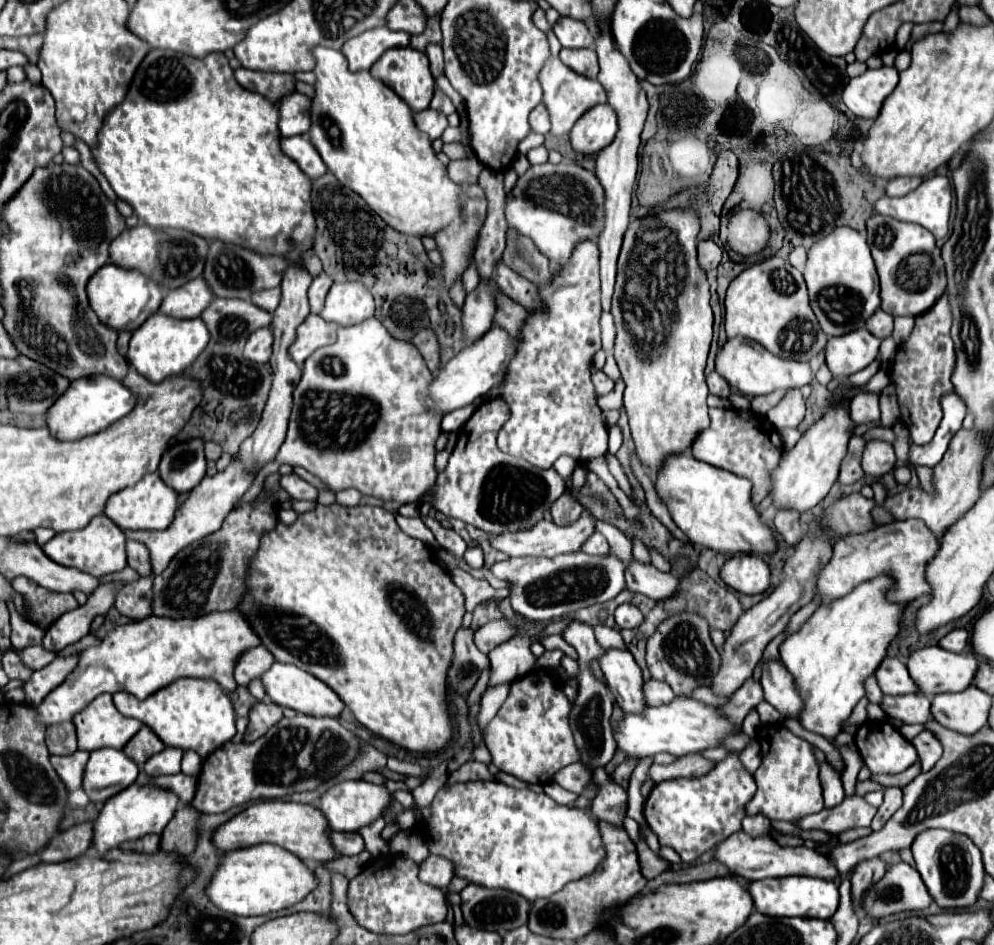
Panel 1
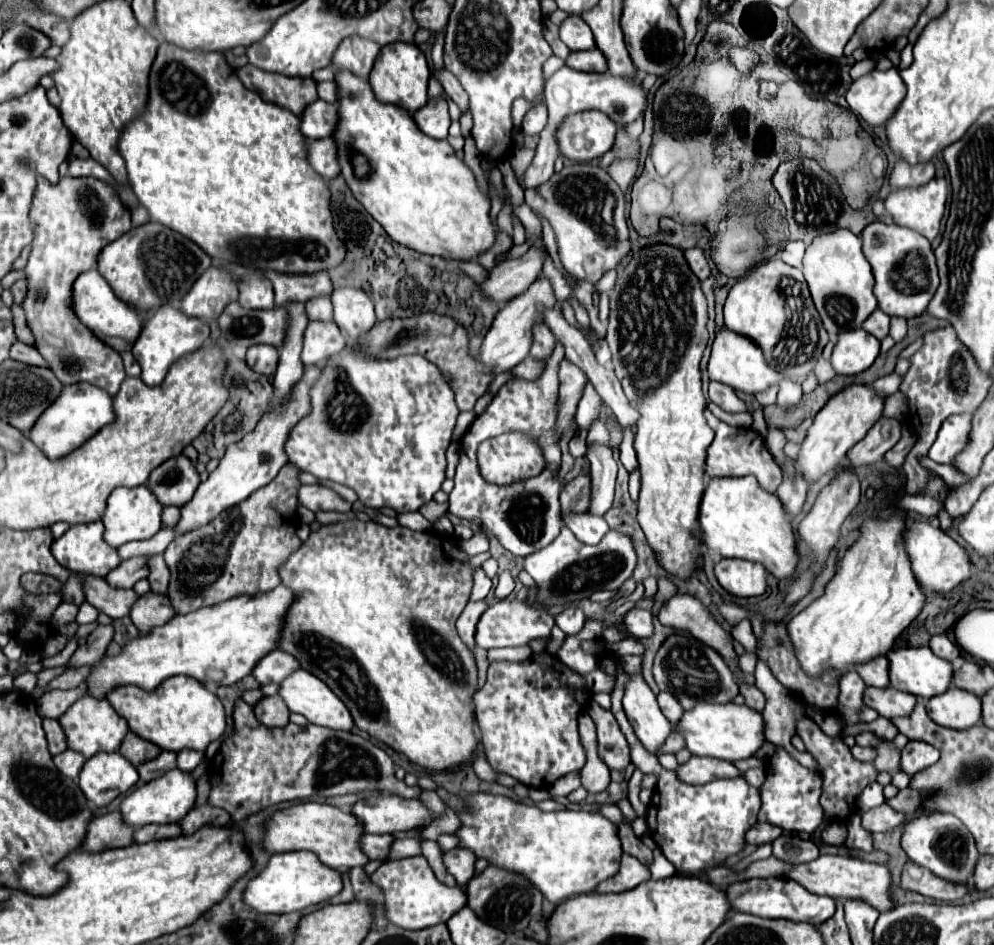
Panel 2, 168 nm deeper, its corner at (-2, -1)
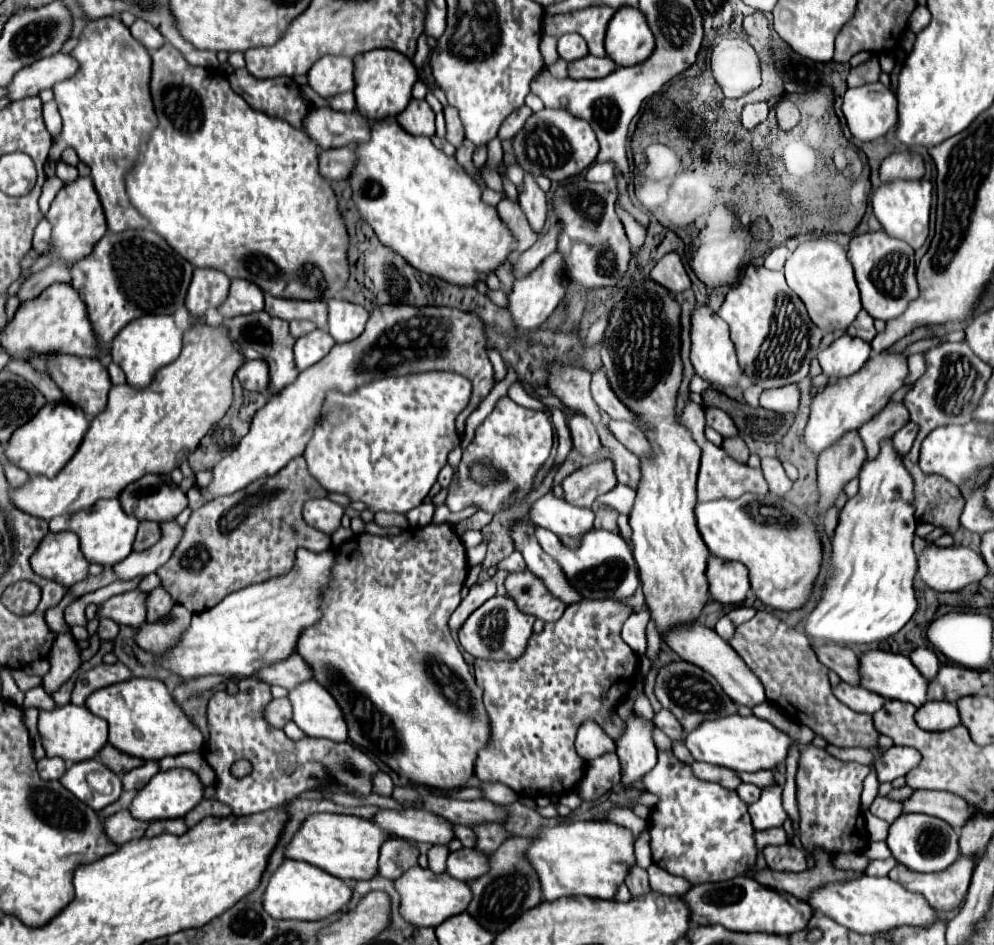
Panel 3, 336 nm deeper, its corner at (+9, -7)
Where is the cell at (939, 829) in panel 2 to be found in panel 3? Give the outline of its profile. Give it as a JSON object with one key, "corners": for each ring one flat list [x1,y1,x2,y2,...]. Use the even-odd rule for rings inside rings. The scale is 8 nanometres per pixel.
{"corners":[[903,813,899,819,893,821,891,829,889,829,889,837,887,837,887,845,893,853,893,857,909,867,911,871,919,871,919,873,937,873,947,869,949,865,953,865,953,861,961,855,959,851,959,835,955,833,955,829,939,819,939,817,931,817,931,815,919,815,919,813]]}

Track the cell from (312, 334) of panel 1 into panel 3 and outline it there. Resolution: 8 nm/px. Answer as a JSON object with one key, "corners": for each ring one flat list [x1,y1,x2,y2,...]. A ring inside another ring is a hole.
{"corners":[[315,329,313,333,307,333,295,341,295,365,299,371,315,365,321,361,331,347,335,345,335,339,325,329]]}

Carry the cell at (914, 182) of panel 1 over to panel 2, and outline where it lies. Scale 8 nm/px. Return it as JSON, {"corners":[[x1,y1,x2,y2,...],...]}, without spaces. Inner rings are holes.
{"corners":[[898,159,890,173,890,187,892,187,892,191,902,189,902,187,920,187,920,185,928,183,932,177,934,177,932,161,910,165,904,159]]}

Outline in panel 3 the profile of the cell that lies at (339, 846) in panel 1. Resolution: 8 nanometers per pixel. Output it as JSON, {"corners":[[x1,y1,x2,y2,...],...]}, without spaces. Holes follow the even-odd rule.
{"corners":[[389,837,381,845,381,855,379,855,379,875,387,879,395,879,401,873,405,873,409,867,417,865,417,855,419,849,411,845,405,839,393,839]]}

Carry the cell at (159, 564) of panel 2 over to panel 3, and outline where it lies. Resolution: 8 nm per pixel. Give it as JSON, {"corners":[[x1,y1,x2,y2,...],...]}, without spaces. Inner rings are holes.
{"corners":[[155,587,149,595,147,595,147,621,155,621,161,617,167,617,171,607,175,605,175,601,171,599,171,595,163,589,163,587]]}

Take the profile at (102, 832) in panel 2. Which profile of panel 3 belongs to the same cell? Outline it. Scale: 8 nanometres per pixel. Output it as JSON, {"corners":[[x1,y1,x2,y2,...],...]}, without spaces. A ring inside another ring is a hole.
{"corners":[[121,809,121,811,117,811,115,815,111,815,109,819,103,821,103,831,105,831,107,839,119,847,119,845,123,845,127,841,141,839,147,825,149,823,133,819,127,809]]}

